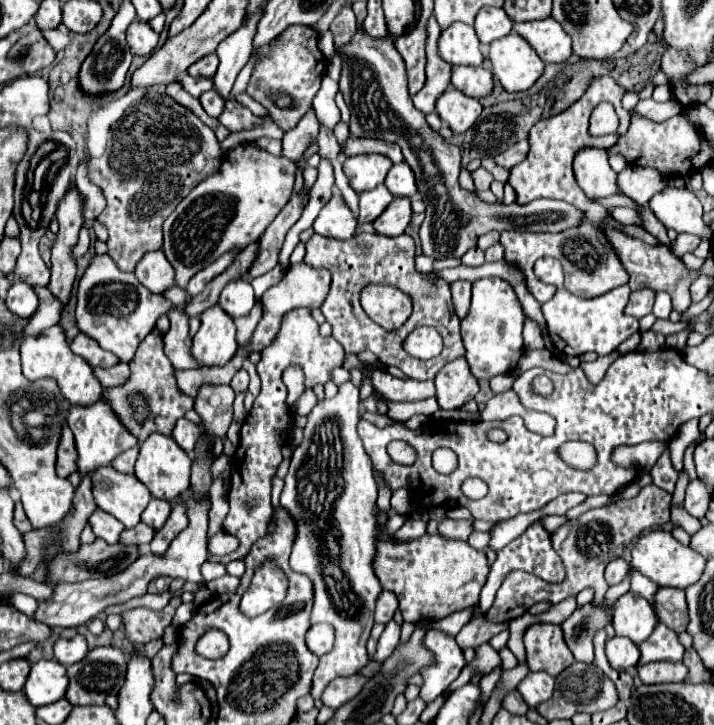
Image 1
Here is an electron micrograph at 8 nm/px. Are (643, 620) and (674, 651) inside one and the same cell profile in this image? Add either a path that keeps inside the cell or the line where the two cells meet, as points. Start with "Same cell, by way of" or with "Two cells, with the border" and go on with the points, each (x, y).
Two cells, with the border (639, 647), (642, 643), (645, 643), (645, 640), (649, 639), (649, 636), (653, 635), (659, 622)

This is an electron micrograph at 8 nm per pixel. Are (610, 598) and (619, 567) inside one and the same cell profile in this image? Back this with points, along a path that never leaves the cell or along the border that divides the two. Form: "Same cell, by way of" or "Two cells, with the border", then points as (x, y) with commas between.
Two cells, with the border (610, 585), (613, 586), (621, 583), (629, 574)

